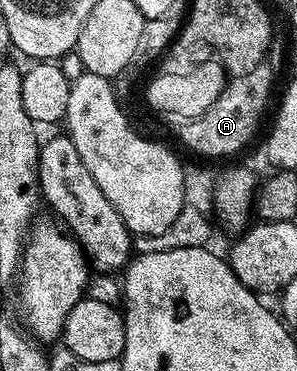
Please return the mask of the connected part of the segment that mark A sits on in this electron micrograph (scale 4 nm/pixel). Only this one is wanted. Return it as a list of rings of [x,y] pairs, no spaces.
[[[271,62],[254,65],[250,73],[233,75],[218,93],[218,101],[193,119],[183,120],[176,135],[196,155],[205,155],[208,159],[220,159],[223,155],[236,155],[256,135],[260,127],[260,118],[268,107],[268,98],[272,95]]]

